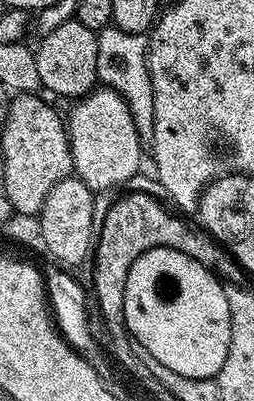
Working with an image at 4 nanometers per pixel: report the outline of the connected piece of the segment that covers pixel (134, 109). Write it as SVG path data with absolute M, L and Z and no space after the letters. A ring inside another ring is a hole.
M113 25L97 32L97 37L96 73L98 74L98 83L115 91L126 102L132 113L132 121L138 130L138 136L143 141L153 140L152 81L150 80L150 70L146 64L146 54L150 48L149 38L136 33L124 33L124 29Z

